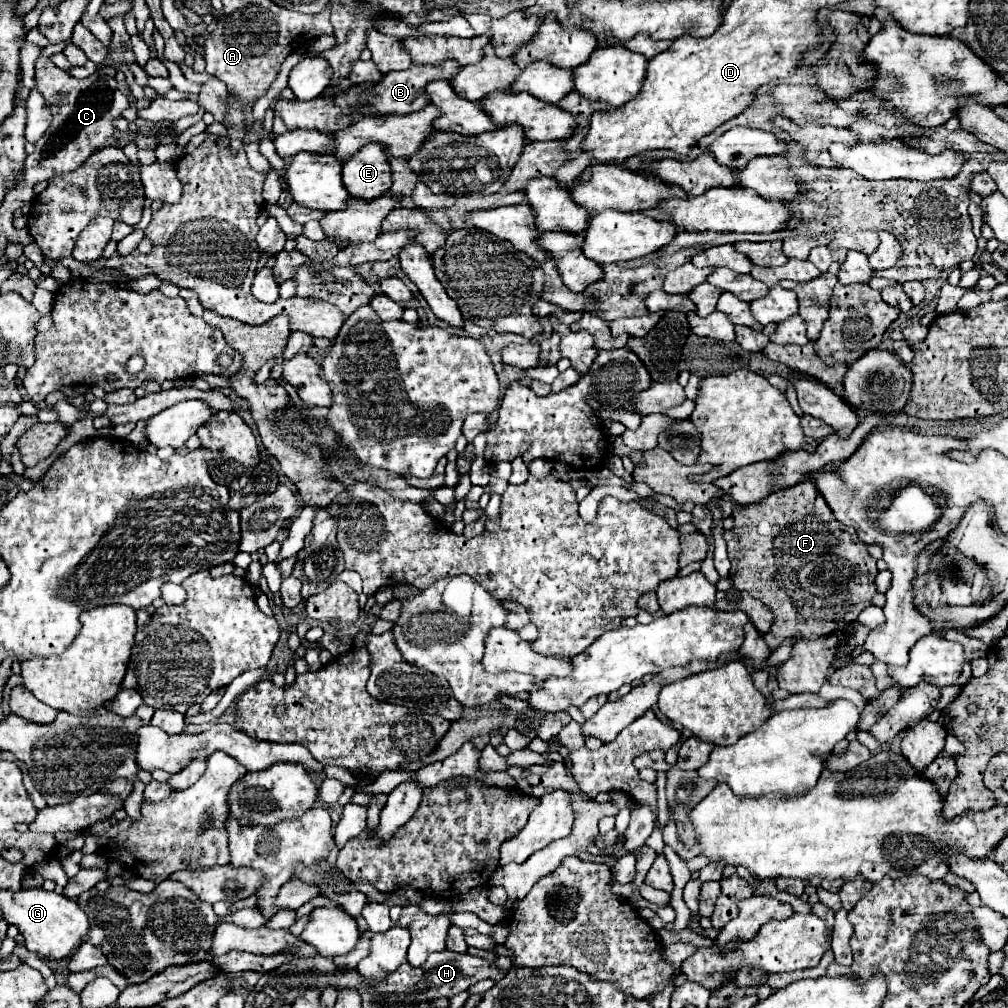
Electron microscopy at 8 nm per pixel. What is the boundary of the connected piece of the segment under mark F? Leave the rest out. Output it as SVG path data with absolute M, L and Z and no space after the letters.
M809 480L795 484L793 488L775 488L769 498L749 504L735 516L735 528L725 532L725 542L731 560L729 578L733 588L749 592L755 600L761 600L773 614L775 624L765 640L771 650L775 650L787 638L821 638L833 632L841 632L847 624L855 622L863 608L869 606L869 598L875 594L877 564L869 556L867 546L855 534L855 528L845 526L833 518L833 512L825 500L817 494Z

